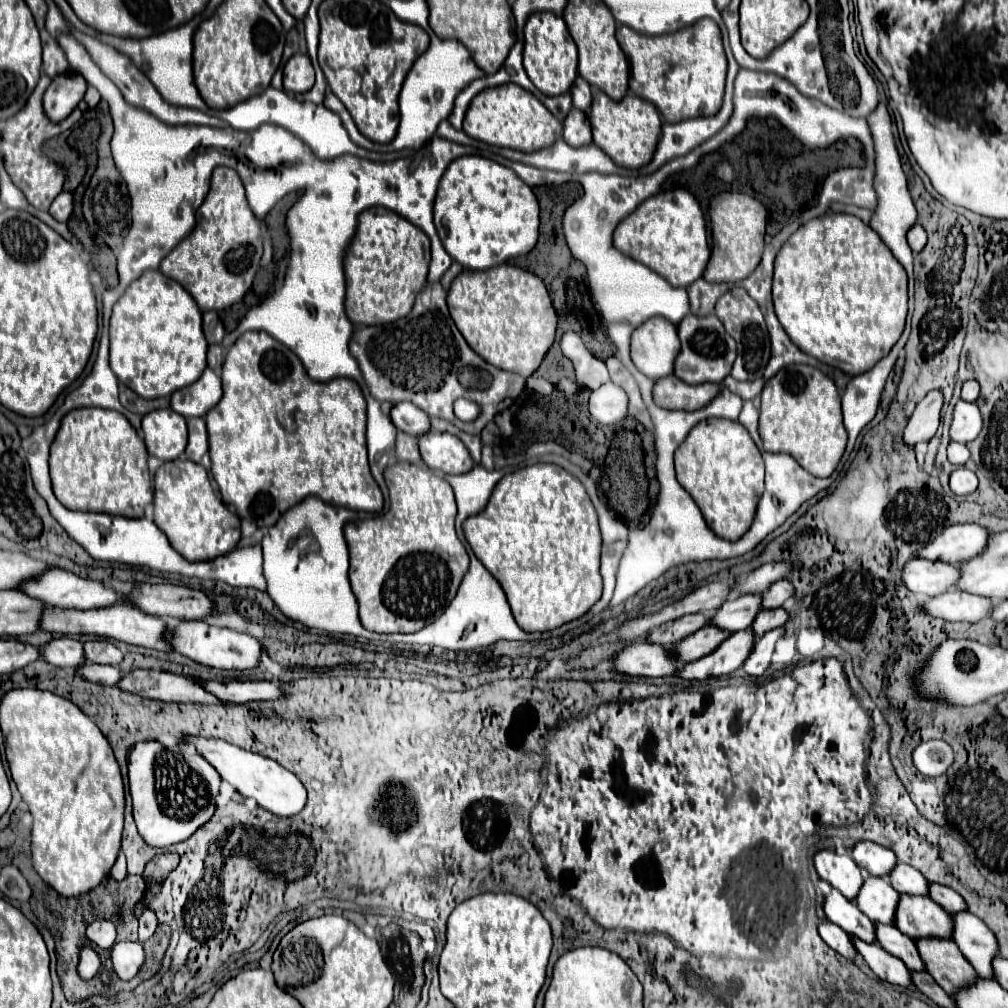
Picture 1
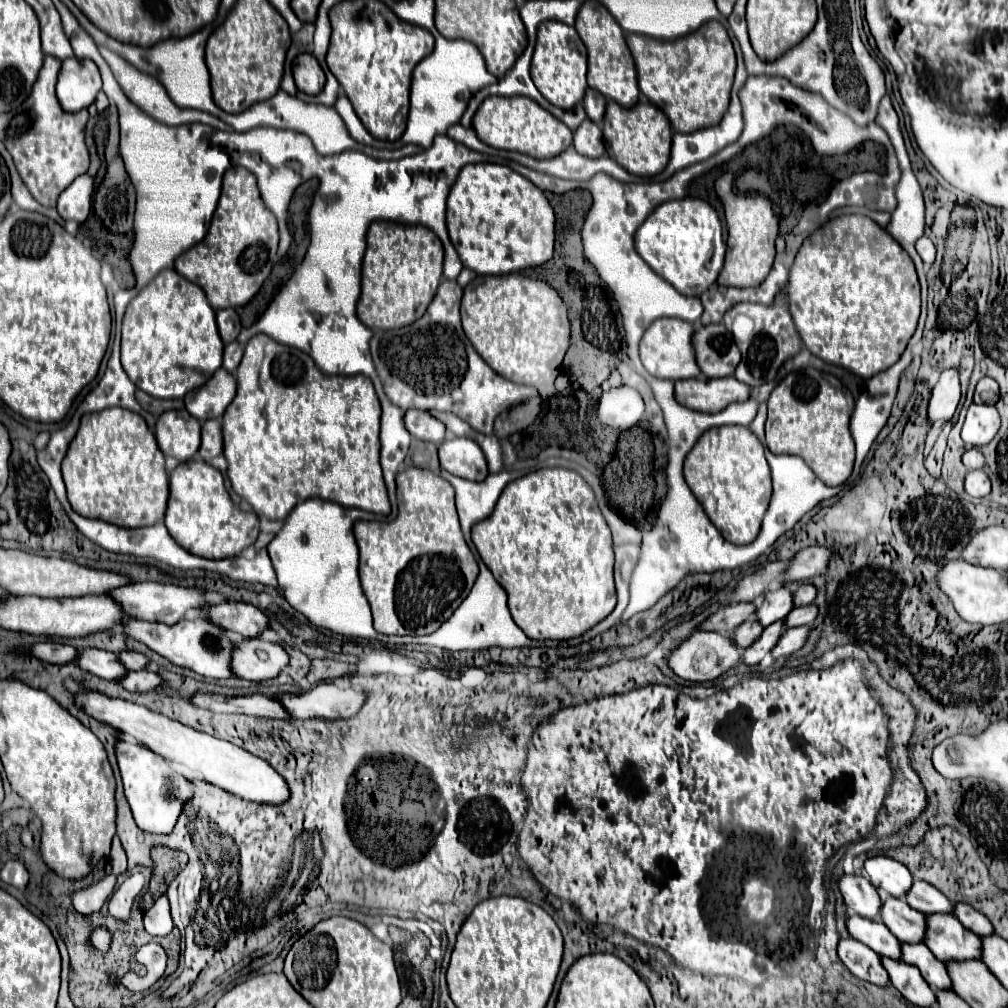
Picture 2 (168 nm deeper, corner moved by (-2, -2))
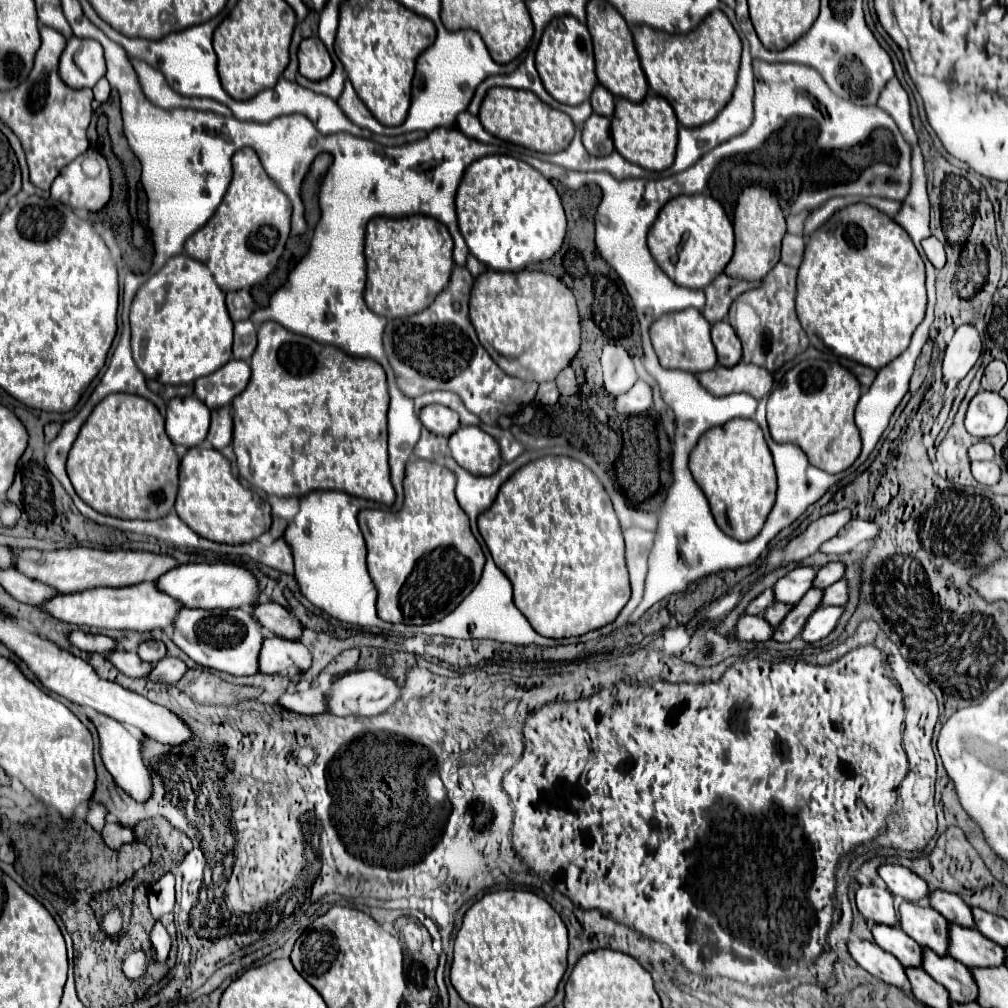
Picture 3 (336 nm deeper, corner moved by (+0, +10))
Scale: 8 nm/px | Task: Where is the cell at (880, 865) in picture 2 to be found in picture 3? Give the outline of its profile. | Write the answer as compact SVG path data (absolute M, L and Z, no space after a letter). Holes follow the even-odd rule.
M882 864L878 868L878 876L886 882L888 890L902 900L920 902L928 894L926 882L902 864Z

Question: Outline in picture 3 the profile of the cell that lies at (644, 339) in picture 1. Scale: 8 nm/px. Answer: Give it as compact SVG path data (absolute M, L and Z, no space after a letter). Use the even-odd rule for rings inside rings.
M696 308L670 312L654 320L650 326L650 340L664 368L680 368L680 370L696 374L716 366L716 352L710 340L710 324L708 320L704 320L702 312Z

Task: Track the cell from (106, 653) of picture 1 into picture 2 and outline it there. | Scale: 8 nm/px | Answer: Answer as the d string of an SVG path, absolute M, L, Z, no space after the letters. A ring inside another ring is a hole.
M126 650L126 652L120 652L118 656L120 656L120 660L126 664L128 670L144 670L144 668L150 664L150 660L148 660L144 654L140 654L140 652L130 652L130 650Z

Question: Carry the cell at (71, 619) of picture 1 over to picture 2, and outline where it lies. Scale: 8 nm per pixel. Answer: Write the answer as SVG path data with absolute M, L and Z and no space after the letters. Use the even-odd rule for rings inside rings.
M194 612L194 618L184 618L174 626L132 618L132 620L126 620L126 626L122 626L122 630L130 634L132 638L144 642L148 648L152 648L160 656L168 658L172 664L188 668L204 678L236 678L234 672L230 670L232 650L244 638L238 636L236 632L224 630L218 624L210 622L206 616L202 616L202 612Z

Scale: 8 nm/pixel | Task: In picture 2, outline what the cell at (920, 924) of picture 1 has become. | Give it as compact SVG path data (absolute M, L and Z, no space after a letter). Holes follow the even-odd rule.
M930 914L926 946L942 962L964 962L982 958L982 940L964 928L954 914Z

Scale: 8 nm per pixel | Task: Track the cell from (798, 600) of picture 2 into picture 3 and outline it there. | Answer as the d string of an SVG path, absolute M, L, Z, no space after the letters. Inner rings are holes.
M830 562L830 564L822 566L822 568L816 572L816 578L814 578L812 586L814 586L814 588L826 588L828 584L838 582L838 580L842 578L842 574L844 574L844 564L840 564L840 562Z

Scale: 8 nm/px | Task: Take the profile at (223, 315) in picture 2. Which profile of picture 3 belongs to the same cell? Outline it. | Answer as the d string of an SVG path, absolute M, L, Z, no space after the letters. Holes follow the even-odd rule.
M246 290L226 292L226 308L228 308L232 322L240 322L240 320L250 318L250 314L254 310L254 300L250 298L250 294Z

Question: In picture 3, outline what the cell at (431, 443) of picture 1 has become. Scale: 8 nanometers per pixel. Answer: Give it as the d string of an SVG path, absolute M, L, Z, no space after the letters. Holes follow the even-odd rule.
M476 426L458 428L448 438L452 458L472 474L492 474L500 468L500 448L496 440Z

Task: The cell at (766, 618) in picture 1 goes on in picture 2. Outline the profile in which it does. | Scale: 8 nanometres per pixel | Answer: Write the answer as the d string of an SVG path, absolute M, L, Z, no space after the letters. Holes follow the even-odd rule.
M810 604L810 606L804 606L804 608L794 608L788 616L786 616L786 626L792 628L792 626L802 626L802 624L812 624L818 616L818 606L816 604Z

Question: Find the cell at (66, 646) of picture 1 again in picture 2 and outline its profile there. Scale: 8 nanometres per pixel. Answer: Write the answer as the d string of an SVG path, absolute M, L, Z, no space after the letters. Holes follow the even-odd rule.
M86 648L80 650L78 660L80 668L86 668L88 672L104 678L104 680L122 680L126 676L126 666L118 660L118 654L106 652L106 650L96 650L96 648Z

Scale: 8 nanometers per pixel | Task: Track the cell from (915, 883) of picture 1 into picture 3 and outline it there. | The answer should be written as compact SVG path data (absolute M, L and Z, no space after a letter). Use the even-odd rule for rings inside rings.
M930 890L928 892L928 904L940 912L948 922L956 922L960 926L974 926L972 920L972 912L968 908L968 904L964 904L964 900L960 900L960 896L952 894L952 892L944 892L944 890Z

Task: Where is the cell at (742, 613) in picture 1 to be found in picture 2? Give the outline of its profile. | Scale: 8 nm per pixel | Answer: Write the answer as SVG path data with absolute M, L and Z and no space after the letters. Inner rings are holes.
M778 588L764 594L762 606L756 610L756 620L764 624L774 624L782 618L786 618L794 610L794 592L790 588Z

